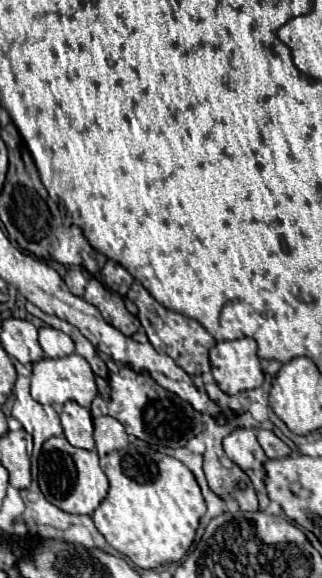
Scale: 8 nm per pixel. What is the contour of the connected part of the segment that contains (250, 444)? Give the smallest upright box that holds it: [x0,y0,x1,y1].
[223,427,267,471]

